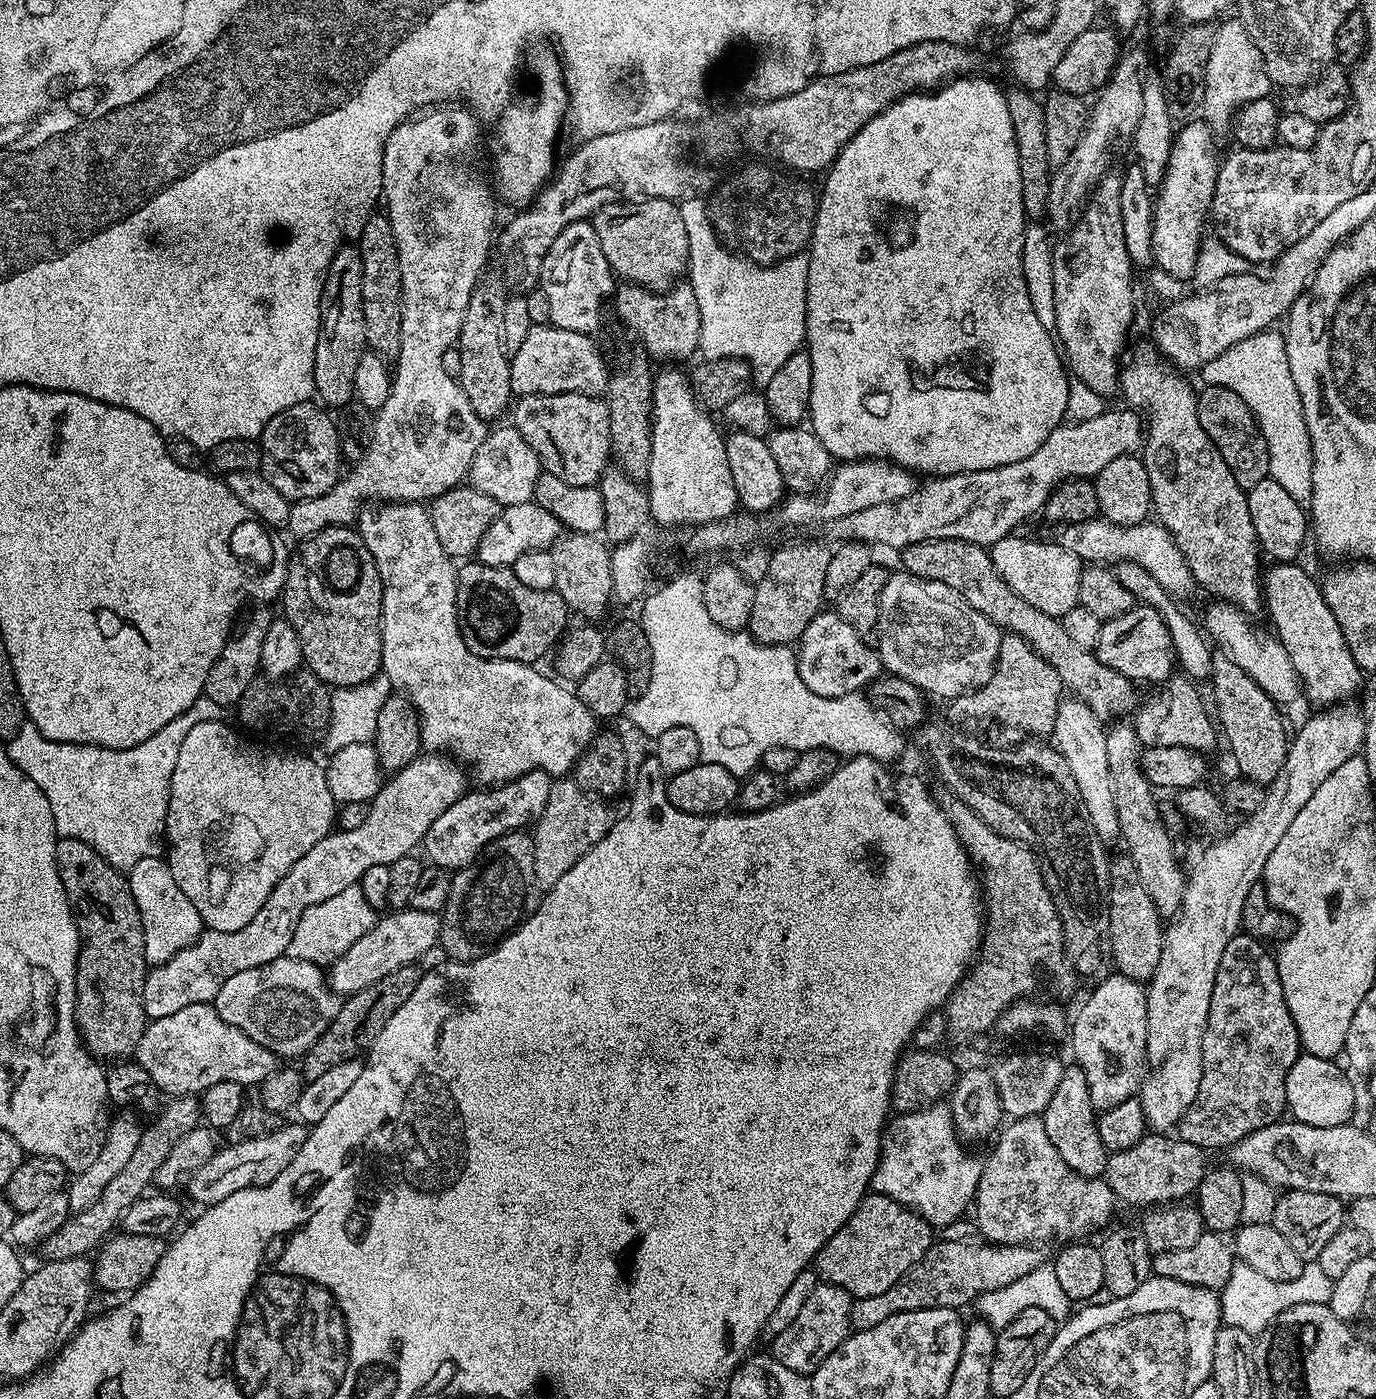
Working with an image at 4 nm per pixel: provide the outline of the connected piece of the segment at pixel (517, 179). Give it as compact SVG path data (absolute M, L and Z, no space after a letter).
M555 55L548 56L536 68L540 81L536 84L536 97L532 104L528 100L517 99L508 105L496 126L496 184L494 192L501 201L508 204L527 206L536 199L546 181L553 175L556 160L556 135L560 123L565 123L566 109L570 99L564 83L564 74Z

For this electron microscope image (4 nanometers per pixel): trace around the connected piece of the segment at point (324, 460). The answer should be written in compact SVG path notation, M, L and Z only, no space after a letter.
M319 403L290 406L282 414L274 414L258 438L260 445L260 475L289 502L318 498L330 491L342 475L342 457L336 421L323 412Z

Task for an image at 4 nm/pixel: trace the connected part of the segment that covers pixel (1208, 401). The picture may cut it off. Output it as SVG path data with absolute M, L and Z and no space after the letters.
M1209 383L1205 388L1208 389L1196 397L1196 413L1198 422L1202 422L1202 430L1206 430L1210 442L1218 446L1218 454L1222 454L1226 466L1230 466L1230 474L1234 474L1234 482L1245 490L1258 486L1258 482L1269 479L1268 451L1250 406L1226 386Z

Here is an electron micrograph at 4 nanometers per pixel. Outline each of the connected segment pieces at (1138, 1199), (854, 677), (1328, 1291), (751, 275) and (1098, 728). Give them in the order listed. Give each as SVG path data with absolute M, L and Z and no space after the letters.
M1163 1133L1146 1134L1128 1150L1109 1155L1104 1179L1119 1201L1136 1206L1162 1206L1191 1197L1208 1171L1205 1149L1178 1136Z
M835 610L820 611L812 619L810 626L806 626L806 630L798 641L798 647L795 649L796 666L802 682L806 682L806 686L822 698L842 698L851 692L867 689L882 672L879 651L871 643L869 643L870 645L868 643L869 641L865 637L856 633L854 626L850 626L850 622L842 619L839 612Z
M1243 1262L1233 1263L1230 1278L1226 1286L1219 1289L1220 1318L1227 1327L1246 1330L1252 1337L1271 1326L1280 1312L1290 1310L1290 1306L1299 1304L1327 1304L1332 1297L1333 1280L1322 1271L1322 1266L1315 1262L1305 1263L1302 1274L1290 1282L1274 1282L1270 1278L1262 1278L1262 1274Z
M689 195L687 198L679 201L680 213L682 214L682 222L686 226L686 239L690 242L690 250L688 251L688 266L686 269L687 279L692 285L695 296L698 298L698 310L702 314L702 330L700 331L699 351L705 352L703 355L707 359L742 359L750 367L751 379L753 383L760 388L767 387L768 383L773 380L775 371L786 362L786 358L790 358L790 354L801 351L805 347L806 337L808 335L808 327L806 326L806 290L808 289L808 252L801 250L795 256L787 256L785 260L778 260L775 264L755 264L753 260L747 256L724 247L720 242L720 237L712 231L710 221L706 215L706 204L702 199Z
M1075 698L1061 699L1054 726L1050 733L1051 743L1066 758L1070 774L1078 785L1078 794L1086 806L1086 814L1094 826L1100 843L1108 846L1111 840L1121 839L1118 826L1118 806L1114 806L1114 778L1110 774L1110 762L1106 759L1106 728L1080 700Z

